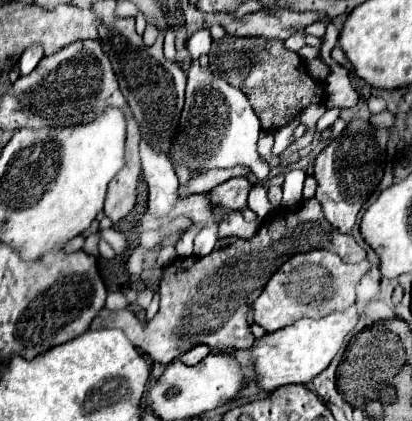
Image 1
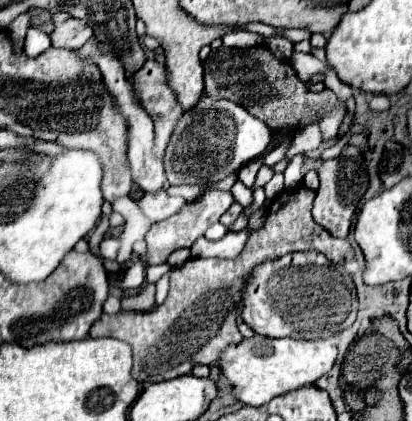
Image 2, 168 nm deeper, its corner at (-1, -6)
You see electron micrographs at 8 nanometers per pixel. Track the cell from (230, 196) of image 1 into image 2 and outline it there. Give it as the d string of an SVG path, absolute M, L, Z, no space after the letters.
M204 191L204 195L200 195L196 201L192 203L184 203L184 207L170 215L168 219L164 221L158 221L150 227L150 231L146 233L146 243L148 243L148 257L146 257L146 263L148 265L158 265L158 263L164 263L168 259L168 255L176 249L182 249L182 247L192 247L192 243L204 235L204 231L216 223L226 211L228 207L234 203L230 191Z

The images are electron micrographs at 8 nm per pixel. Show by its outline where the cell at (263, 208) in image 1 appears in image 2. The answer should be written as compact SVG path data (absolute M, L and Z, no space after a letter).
M236 181L236 183L232 185L230 193L234 195L234 199L236 199L242 207L248 207L248 205L252 203L252 191L250 191L246 185L242 185L240 181Z

